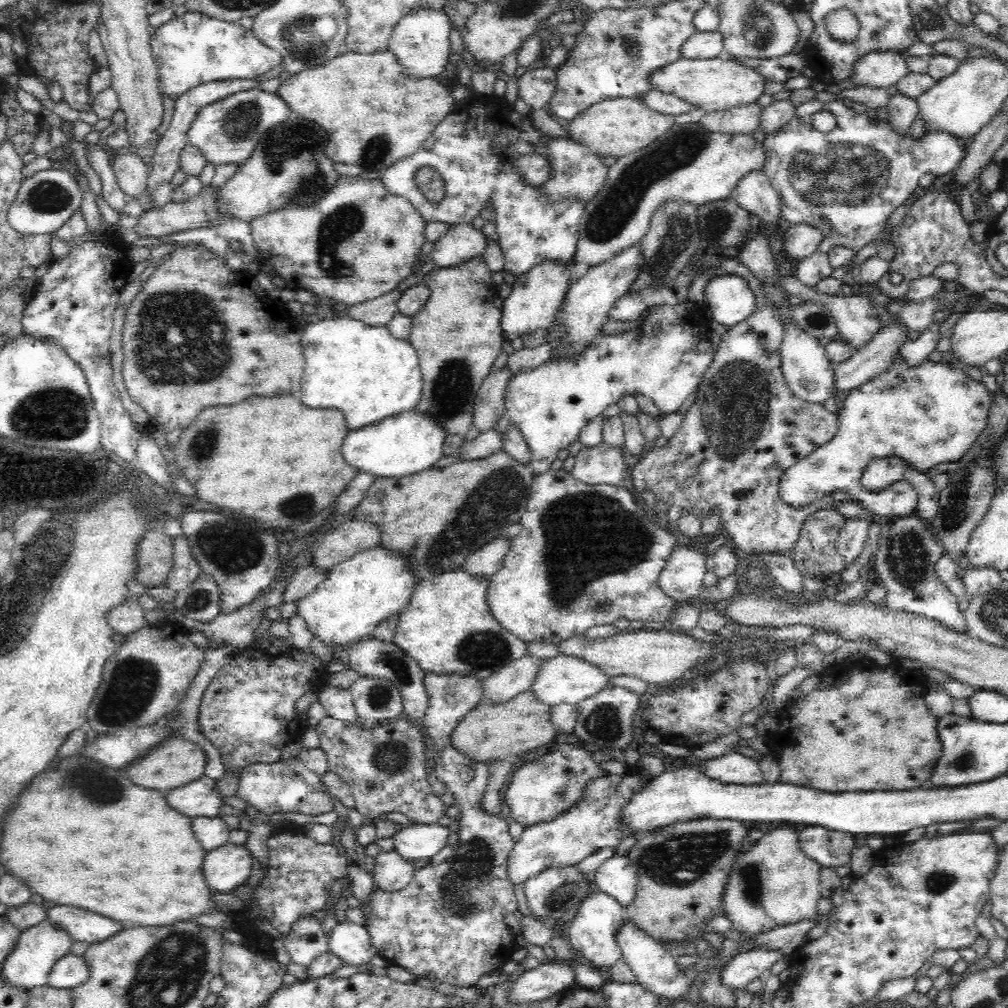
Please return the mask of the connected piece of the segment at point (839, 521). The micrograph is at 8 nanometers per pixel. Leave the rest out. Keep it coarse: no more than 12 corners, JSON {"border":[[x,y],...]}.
{"border":[[811,511],[789,556],[800,574],[846,568],[836,548],[846,517]]}

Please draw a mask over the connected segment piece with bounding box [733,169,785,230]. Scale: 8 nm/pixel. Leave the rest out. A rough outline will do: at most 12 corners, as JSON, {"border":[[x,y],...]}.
{"border":[[763,169],[734,190],[738,205],[772,230],[785,224],[779,198]]}

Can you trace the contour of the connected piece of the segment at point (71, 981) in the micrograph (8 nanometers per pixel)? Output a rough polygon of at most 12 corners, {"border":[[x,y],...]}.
{"border":[[72,953],[60,957],[47,986],[73,989],[88,980],[87,961]]}

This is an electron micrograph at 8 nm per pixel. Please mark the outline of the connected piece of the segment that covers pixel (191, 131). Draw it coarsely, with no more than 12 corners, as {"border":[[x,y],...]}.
{"border":[[254,86],[199,108],[187,141],[239,167],[289,106]]}

